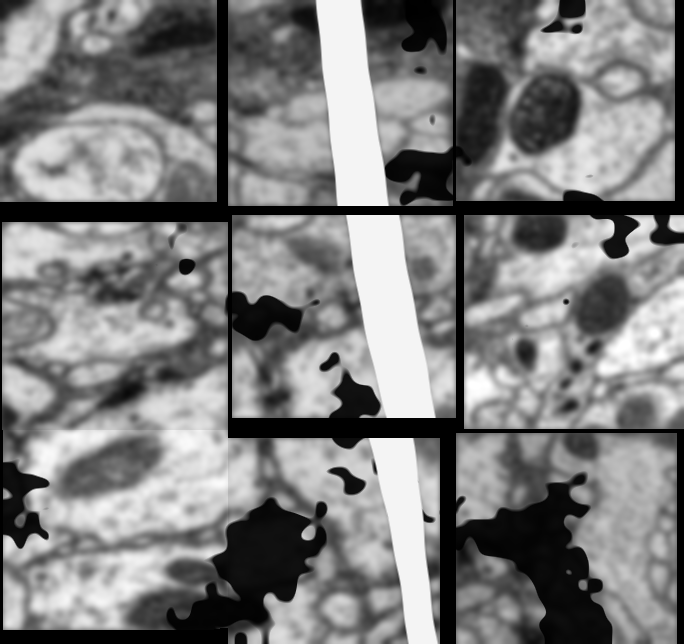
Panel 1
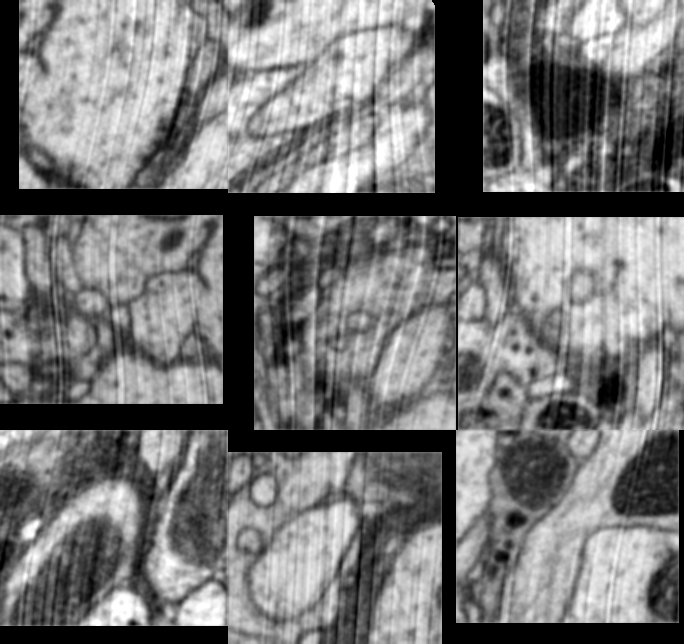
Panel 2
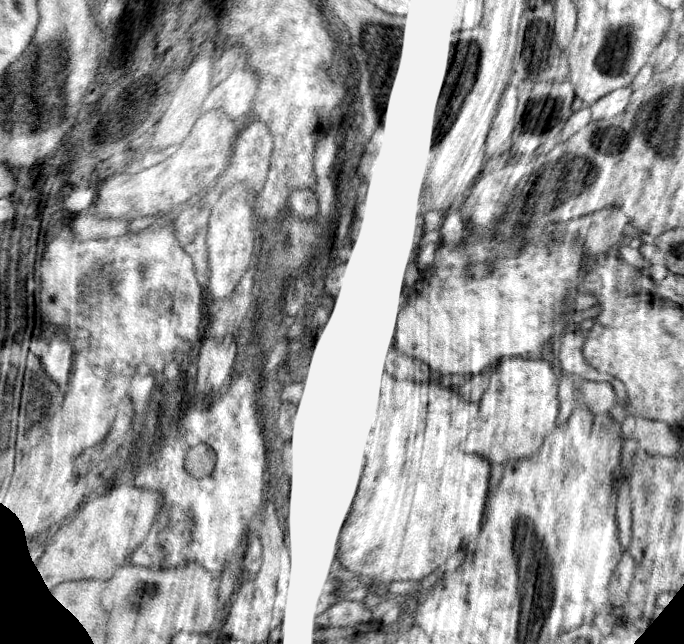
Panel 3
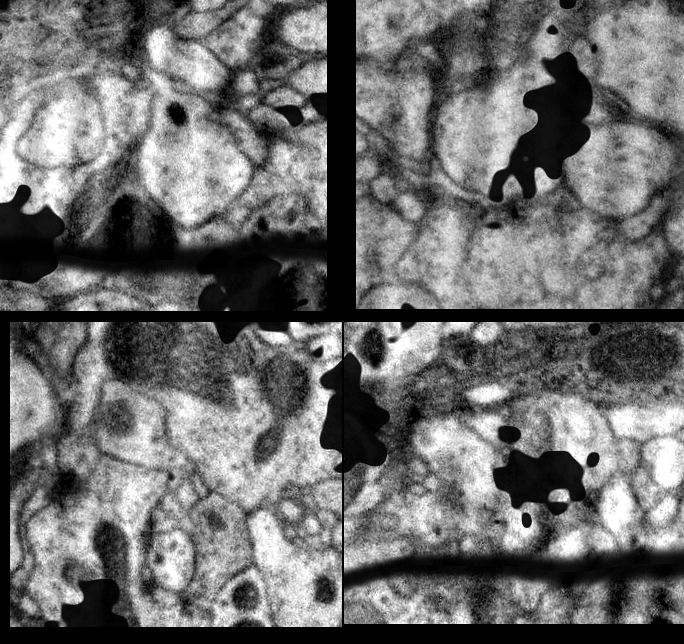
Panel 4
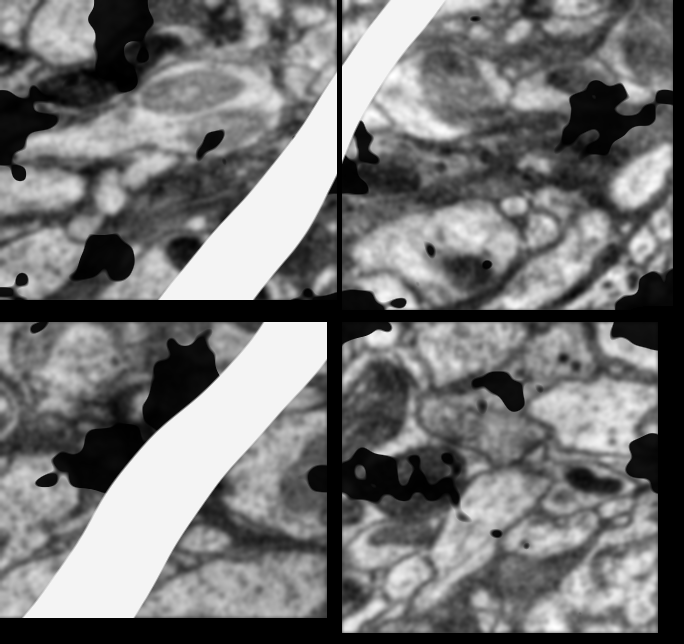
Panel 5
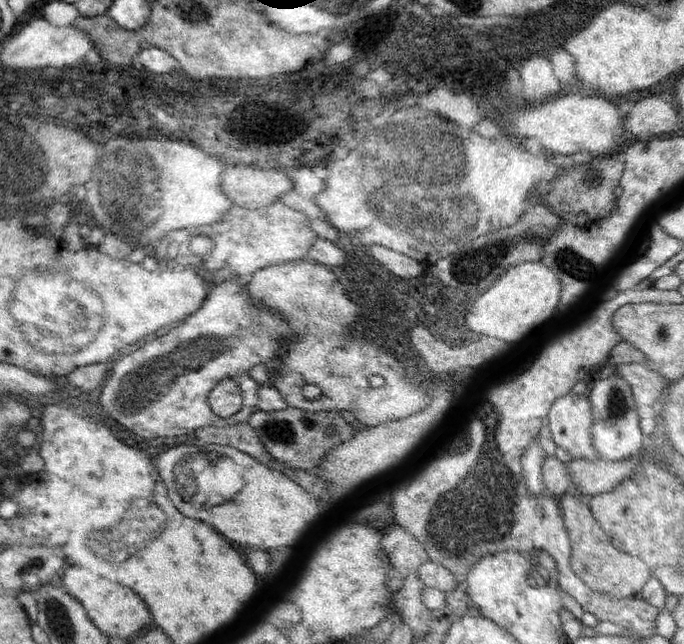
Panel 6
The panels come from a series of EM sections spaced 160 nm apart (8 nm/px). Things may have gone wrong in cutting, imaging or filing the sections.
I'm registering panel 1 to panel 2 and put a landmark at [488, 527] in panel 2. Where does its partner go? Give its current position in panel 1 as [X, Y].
[666, 272]

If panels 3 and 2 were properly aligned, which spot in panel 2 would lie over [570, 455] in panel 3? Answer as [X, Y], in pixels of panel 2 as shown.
[133, 255]

